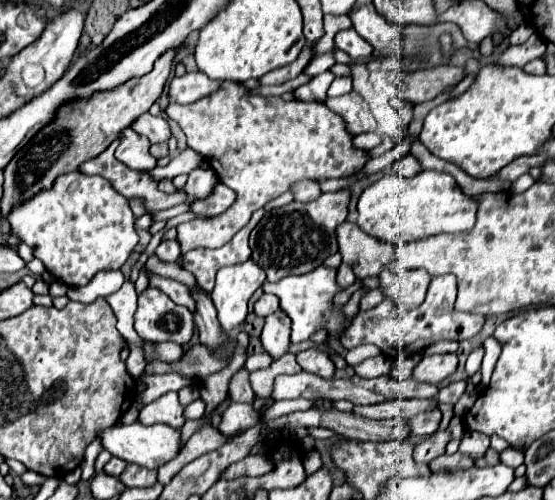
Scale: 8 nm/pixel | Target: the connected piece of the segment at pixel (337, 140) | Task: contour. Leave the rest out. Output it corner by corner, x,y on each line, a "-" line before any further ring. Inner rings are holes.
223,81
219,91
189,105
169,103
167,117
177,119
187,135
187,145
199,151
217,173
219,181
237,191
235,203
217,217
187,221
177,227
183,253
197,247
225,245
253,211
283,195
301,179
333,179
357,173
369,159
351,143
351,135
341,123
341,115
329,111
325,103
283,101
281,97
251,95
243,85

